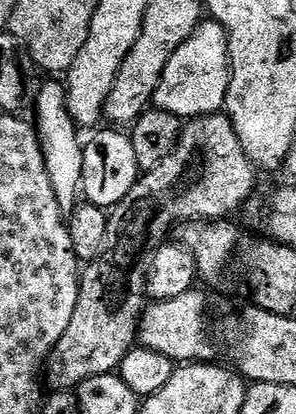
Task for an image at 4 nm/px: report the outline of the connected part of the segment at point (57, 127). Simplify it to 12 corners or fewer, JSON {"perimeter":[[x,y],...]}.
{"perimeter":[[41,84],[34,106],[48,179],[62,213],[80,199],[83,144],[65,86]]}

